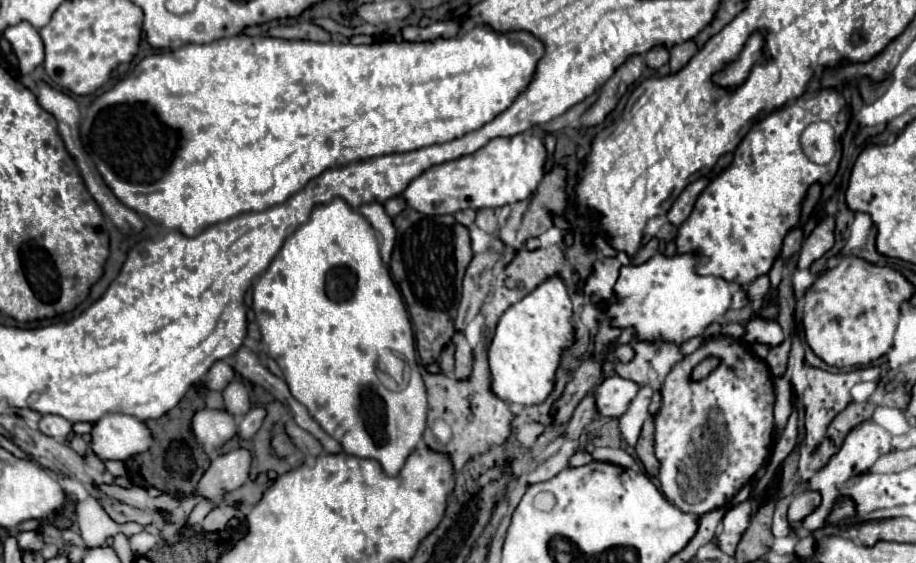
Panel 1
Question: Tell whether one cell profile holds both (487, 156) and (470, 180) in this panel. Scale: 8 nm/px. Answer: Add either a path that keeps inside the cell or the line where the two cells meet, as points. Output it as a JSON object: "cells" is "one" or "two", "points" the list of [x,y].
{"cells":"one","points":[[484,172]]}

